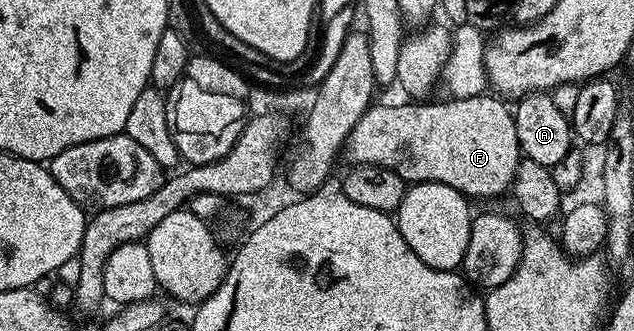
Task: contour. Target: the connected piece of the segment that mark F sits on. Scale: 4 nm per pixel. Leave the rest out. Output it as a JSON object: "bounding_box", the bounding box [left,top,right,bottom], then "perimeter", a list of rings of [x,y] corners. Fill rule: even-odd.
{"bounding_box":[342,96,522,199],"perimeter":[[[488,96],[452,97],[451,99],[447,99],[448,101],[438,102],[437,105],[432,102],[432,99],[425,100],[423,103],[408,103],[412,105],[379,105],[379,103],[373,103],[350,131],[342,148],[343,156],[348,156],[352,160],[351,164],[353,166],[377,165],[378,167],[386,167],[390,171],[394,171],[406,183],[415,183],[418,181],[446,183],[446,187],[454,187],[454,191],[464,194],[469,199],[475,199],[475,197],[496,197],[499,193],[507,194],[512,188],[512,180],[518,171],[518,163],[522,159],[520,144],[518,143],[518,127],[516,126],[516,118],[513,110],[509,106],[507,109],[503,105],[505,102],[499,96]]]}

